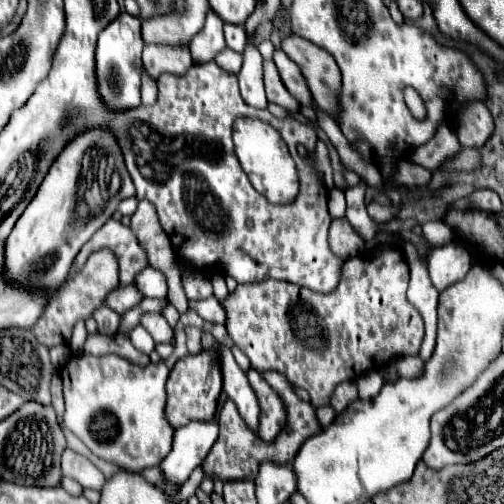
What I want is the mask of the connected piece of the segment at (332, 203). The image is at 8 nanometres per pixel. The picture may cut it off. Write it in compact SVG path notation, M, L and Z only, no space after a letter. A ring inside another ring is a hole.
M330 189L328 193L328 211L332 217L342 217L346 213L346 197L340 189Z

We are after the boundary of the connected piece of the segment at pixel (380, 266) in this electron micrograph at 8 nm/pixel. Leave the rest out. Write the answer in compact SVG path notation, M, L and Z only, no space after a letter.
M390 245L374 253L374 259L360 255L345 261L340 285L330 295L318 295L308 287L274 279L238 285L236 291L228 293L228 297L222 301L222 307L226 311L226 329L234 345L240 347L240 351L250 359L256 371L282 373L290 383L310 393L314 407L322 407L330 403L330 397L338 383L346 379L350 381L354 379L354 375L360 377L366 371L376 369L378 363L382 363L380 355L386 355L386 361L392 361L398 355L418 355L424 339L424 321L420 313L406 301L408 279L410 269L406 257L402 255L398 245Z

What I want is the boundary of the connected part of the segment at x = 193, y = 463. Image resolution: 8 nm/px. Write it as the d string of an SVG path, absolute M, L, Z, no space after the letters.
M192 421L174 431L170 453L162 459L162 477L170 485L182 485L190 473L204 461L210 447L218 439L218 421Z

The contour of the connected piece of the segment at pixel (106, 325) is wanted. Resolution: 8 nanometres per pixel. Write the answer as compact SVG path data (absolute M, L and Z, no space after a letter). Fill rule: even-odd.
M106 305L94 313L94 319L98 323L98 331L102 331L102 333L114 333L118 329L118 323L120 323L120 315Z

